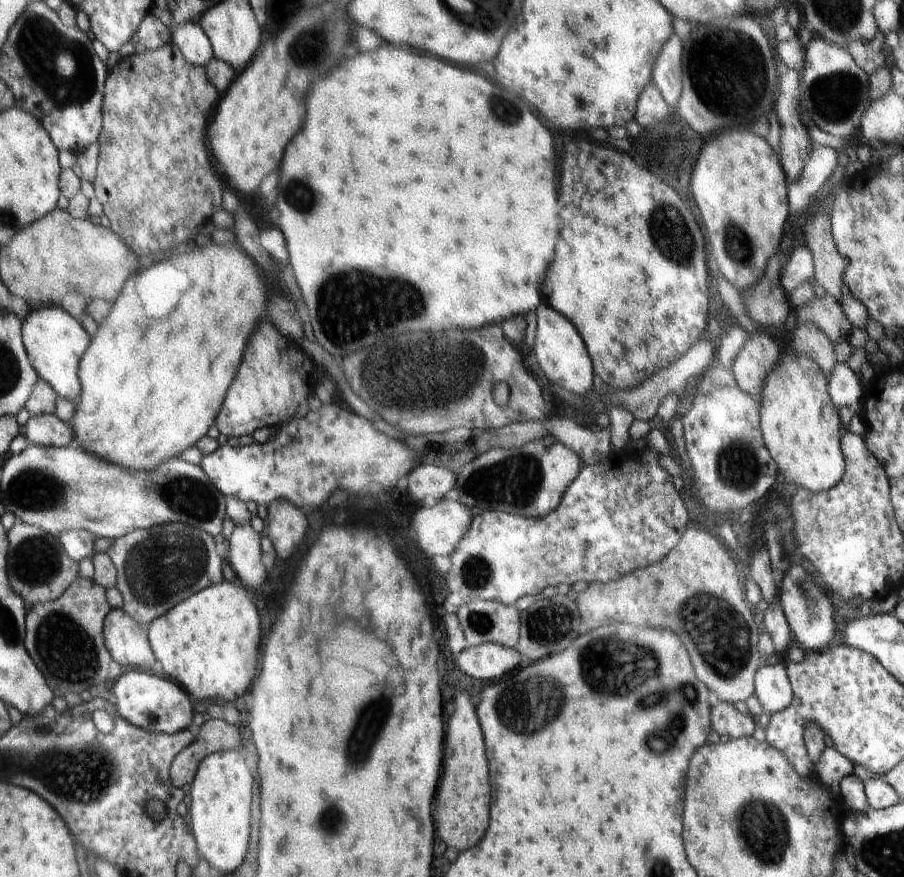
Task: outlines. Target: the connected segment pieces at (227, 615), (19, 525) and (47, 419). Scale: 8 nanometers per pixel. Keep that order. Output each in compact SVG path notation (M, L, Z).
M224 579L216 586L202 589L200 594L180 602L176 610L170 610L151 622L148 634L160 662L163 662L165 676L180 682L188 694L200 700L236 700L252 686L258 672L258 648L260 648L260 620L252 600L240 585Z
M16 519L14 526L8 530L8 578L14 592L18 592L24 602L34 606L38 602L57 600L79 577L79 564L64 551L58 538L47 534L39 527Z
M58 415L30 417L26 426L26 439L41 446L69 446L75 440L72 424L64 422Z

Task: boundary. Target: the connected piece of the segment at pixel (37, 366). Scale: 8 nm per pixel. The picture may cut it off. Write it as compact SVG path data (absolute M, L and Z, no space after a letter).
M49 305L34 308L31 315L21 322L21 326L28 358L38 377L46 380L57 396L77 403L83 392L79 380L79 363L91 344L91 336L87 334L86 328L61 306Z

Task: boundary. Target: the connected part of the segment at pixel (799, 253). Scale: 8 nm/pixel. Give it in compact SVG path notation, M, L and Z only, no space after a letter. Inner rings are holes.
M795 246L783 268L779 281L786 294L815 278L814 256L807 247Z

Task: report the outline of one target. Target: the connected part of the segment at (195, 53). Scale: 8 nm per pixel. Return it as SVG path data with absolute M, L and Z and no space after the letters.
M184 21L176 25L171 40L183 51L184 58L193 65L205 67L215 56L211 39L196 21Z

